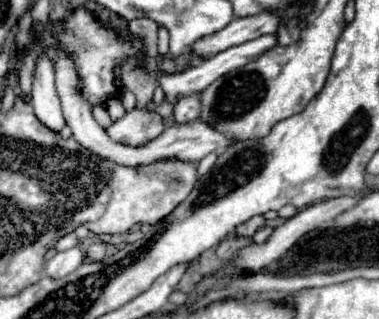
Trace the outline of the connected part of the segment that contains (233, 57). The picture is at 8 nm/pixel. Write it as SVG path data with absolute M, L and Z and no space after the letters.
M262 35L260 39L252 39L252 41L248 41L248 43L242 43L242 45L230 47L228 51L222 51L222 53L218 53L218 55L210 57L210 59L198 61L198 63L194 63L192 67L188 67L186 71L180 71L180 73L174 73L174 75L160 73L160 77L158 77L160 87L164 89L166 99L168 99L170 103L174 103L176 99L180 99L180 97L184 97L184 95L202 93L202 91L204 91L210 83L214 83L220 75L226 75L228 71L232 71L232 69L236 69L236 67L242 67L242 65L250 63L252 59L260 57L266 49L270 49L270 47L274 47L274 45L278 45L278 43L276 43L276 35Z

